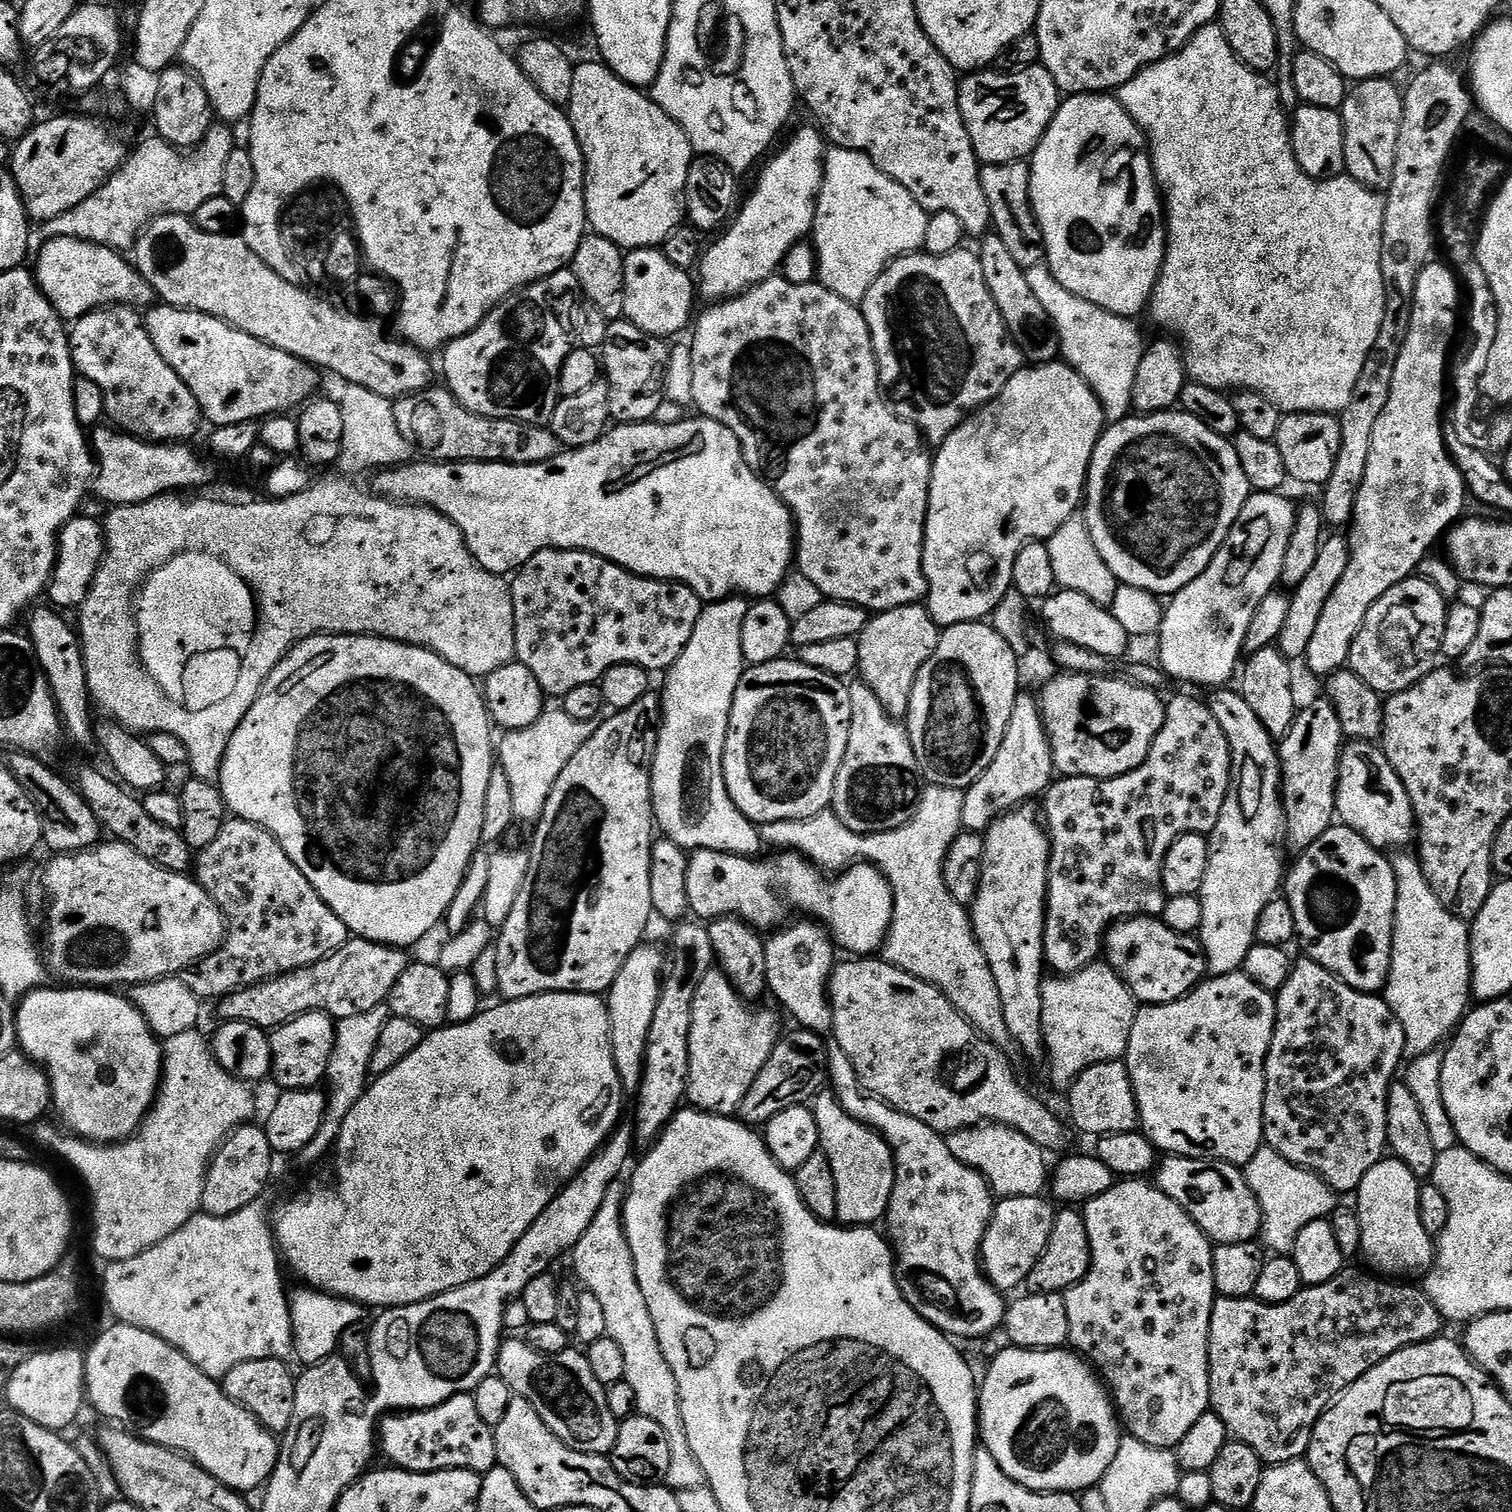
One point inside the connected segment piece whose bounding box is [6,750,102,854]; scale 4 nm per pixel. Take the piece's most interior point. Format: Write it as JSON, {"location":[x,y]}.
{"location":[71,825]}

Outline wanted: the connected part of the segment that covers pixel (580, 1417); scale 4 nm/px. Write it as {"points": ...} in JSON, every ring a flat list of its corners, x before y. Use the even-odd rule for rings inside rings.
{"points":[[508,1339,500,1345,495,1371,510,1386,512,1395,530,1402,538,1418,566,1446,576,1452,607,1457,618,1438,620,1425,610,1414,610,1406,606,1406,606,1385,594,1378,587,1355,575,1350,542,1354,529,1346,527,1339]]}

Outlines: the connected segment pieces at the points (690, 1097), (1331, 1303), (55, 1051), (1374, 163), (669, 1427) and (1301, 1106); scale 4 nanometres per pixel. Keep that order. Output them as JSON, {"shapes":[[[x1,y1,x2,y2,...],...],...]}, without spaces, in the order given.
{"shapes":[[[712,967,702,982,698,982,698,990,694,990,694,1018,690,1021,690,1074,686,1100,691,1107,732,1116,739,1109,742,1098,746,1098,746,1090,754,1086,758,1070,766,1066,766,1058,770,1058,774,1046,782,1039,779,1018,772,1012,759,1012,748,1004,751,1003,736,991,719,967]],[[1345,1270,1340,1275,1330,1278,1330,1282,1301,1287,1300,1293,1294,1298,1290,1298,1290,1302,1285,1304,1263,1304,1262,1301,1255,1298,1239,1300,1229,1296,1220,1296,1212,1307,1210,1338,1208,1339,1210,1411,1218,1414,1218,1418,1222,1418,1222,1426,1226,1426,1232,1440,1241,1440,1246,1446,1250,1446,1250,1450,1254,1450,1254,1454,1258,1454,1258,1458,1265,1465,1285,1464,1291,1460,1301,1459,1307,1453,1312,1431,1316,1423,1320,1421,1321,1414,1328,1409,1328,1405,1340,1393,1345,1392,1354,1382,1358,1382,1358,1378,1362,1378,1362,1374,1366,1374,1371,1368,1378,1366,1378,1362,1390,1358,1390,1354,1398,1354,1398,1350,1408,1348,1411,1344,1421,1344,1441,1335,1441,1314,1434,1306,1434,1302,1430,1302,1423,1287,1411,1288,1408,1285,1411,1283,1408,1282,1393,1282,1391,1279,1381,1278,1376,1274,1371,1275,1367,1276,1364,1272]],[[41,986,28,993,15,1005,16,1010,16,1043,19,1051,35,1060,41,1068,48,1073,48,1081,52,1083,52,1103,51,1107,56,1108,60,1115,59,1123,63,1125,69,1133,75,1134,85,1140,93,1141,97,1144,114,1144,128,1139,135,1133,136,1129,144,1122,149,1110,156,1102,156,1094,160,1086,160,1077,164,1070,164,1049,152,1027,148,1024,147,1018,141,1014,127,995,115,996,117,993,103,988,89,988,87,986,56,986,60,988,48,988]],[[1373,78,1353,83,1344,105,1338,109,1344,123,1344,167,1347,175,1373,190,1387,190,1394,174,1398,134,1404,113,1404,92,1396,89,1394,81,1392,78]],[[623,1179,609,1186,594,1222,590,1222,590,1230,582,1234,572,1249,570,1261,576,1267,576,1276,584,1283,583,1287,592,1292,603,1306,607,1335,622,1349,626,1362,623,1380,634,1389,636,1412,646,1418,654,1418,654,1422,666,1430,666,1438,670,1442,669,1477,680,1476,684,1484,703,1485,704,1471,702,1466,698,1466,698,1458,694,1458,694,1450,690,1450,686,1426,682,1422,678,1382,674,1378,674,1370,670,1370,670,1362,666,1362,666,1354,662,1354,662,1346,658,1346,658,1330,654,1330,654,1318,650,1318,650,1306,646,1306,646,1297,634,1270,634,1254,630,1254,630,1242,624,1233,625,1195]],[[1300,958,1293,963,1286,982,1281,986,1276,997,1276,1025,1270,1042,1270,1050,1266,1054,1266,1094,1264,1095,1264,1144,1273,1148,1286,1162,1294,1166,1302,1166,1314,1174,1322,1177,1328,1185,1338,1194,1355,1193,1360,1187,1362,1178,1380,1160,1385,1159,1388,1148,1388,1115,1386,1114,1386,1102,1388,1101,1388,1087,1394,1082,1392,1076,1401,1071,1402,1061,1405,1059,1404,1048,1409,1047,1409,1042,1404,1037,1402,1022,1390,1010,1390,1006,1384,1001,1383,995,1371,992,1359,992,1351,988,1346,982,1342,982,1318,962,1307,958]]]}

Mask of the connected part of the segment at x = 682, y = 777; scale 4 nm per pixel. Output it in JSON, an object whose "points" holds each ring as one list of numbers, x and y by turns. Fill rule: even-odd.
{"points":[[731,594,701,607,696,617,694,634,663,677,662,719,660,730,656,733,650,771,654,820,667,839,685,850,710,848,715,852,735,852,738,856,756,858,761,855,762,849,759,827,740,813,724,781,724,747,732,703,738,682,746,672,740,623,742,618,746,618,748,606,749,601,743,595]]}

